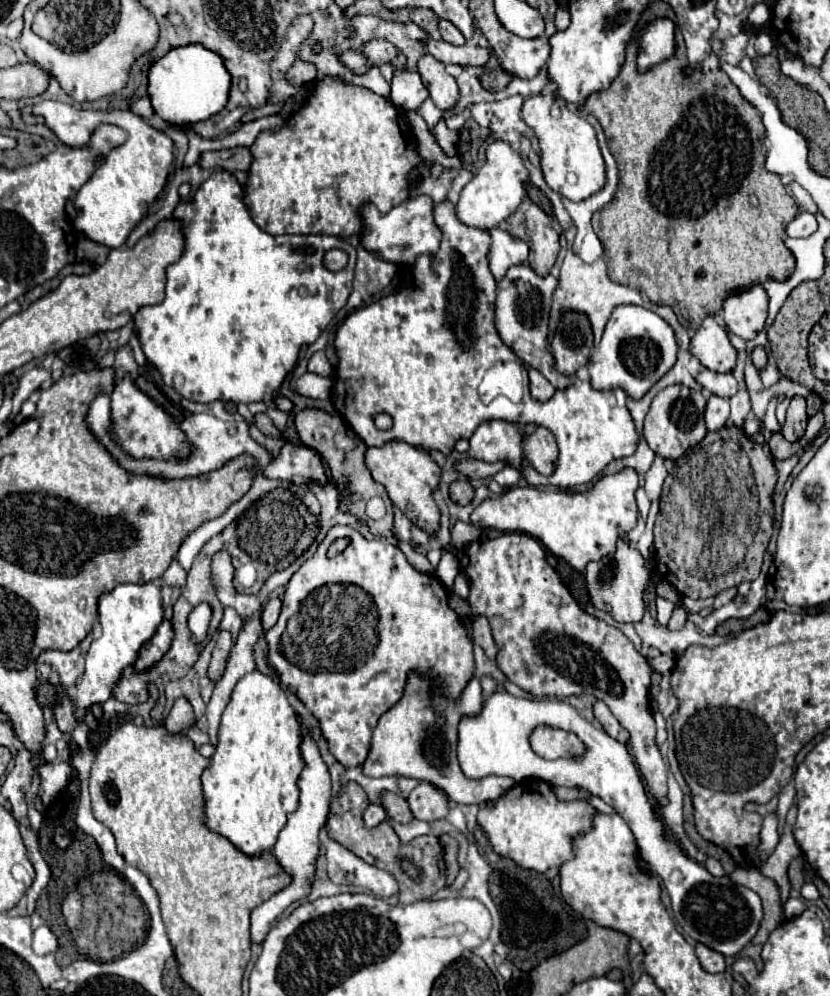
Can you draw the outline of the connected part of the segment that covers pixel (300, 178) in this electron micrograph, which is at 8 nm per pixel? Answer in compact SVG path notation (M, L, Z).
M324 78L324 80L318 82L308 106L304 106L294 116L292 124L286 122L278 130L260 132L256 142L250 146L250 152L252 152L252 164L250 164L248 182L246 182L246 188L244 188L244 202L246 202L246 208L250 210L250 216L254 218L254 222L262 230L266 230L268 234L328 234L328 236L340 236L340 238L362 234L364 232L364 222L362 222L362 214L360 214L362 206L374 204L380 212L390 212L394 206L398 206L404 200L408 200L410 192L416 190L420 186L420 180L422 180L422 178L412 178L412 172L414 172L414 168L418 164L424 162L420 158L420 154L418 154L418 144L416 144L416 138L414 138L412 130L408 128L402 112L390 100L386 100L386 98L366 90L366 88L346 86L346 84L334 82L330 78Z

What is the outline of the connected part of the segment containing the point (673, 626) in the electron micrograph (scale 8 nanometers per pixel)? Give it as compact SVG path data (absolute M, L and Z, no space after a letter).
M676 606L674 614L672 614L670 622L668 622L668 630L682 630L684 624L686 624L686 610L680 608L680 606Z

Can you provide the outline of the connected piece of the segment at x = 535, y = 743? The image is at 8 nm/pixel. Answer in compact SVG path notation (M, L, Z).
M552 726L534 728L534 732L530 734L530 746L538 756L546 760L582 758L582 754L586 754L586 746L576 734L554 730Z

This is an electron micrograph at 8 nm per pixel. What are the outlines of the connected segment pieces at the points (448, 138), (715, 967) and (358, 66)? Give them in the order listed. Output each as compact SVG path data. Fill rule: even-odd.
M440 120L438 122L438 126L432 130L432 134L436 136L436 140L438 140L438 144L442 146L442 150L448 154L448 156L454 156L456 154L456 144L458 144L458 132L454 132L454 130L450 130L448 126L446 126L446 122L444 120Z
M696 944L696 956L702 964L702 968L706 972L724 972L726 970L726 964L724 964L724 956L718 954L716 950L704 946L704 944Z
M346 52L346 54L342 54L342 58L340 58L348 68L352 68L354 72L364 72L368 66L370 66L370 62L364 58L364 56L360 56L360 54L356 54L356 52Z

